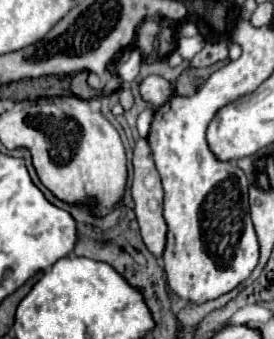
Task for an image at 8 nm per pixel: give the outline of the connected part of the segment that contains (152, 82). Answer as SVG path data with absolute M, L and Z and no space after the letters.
M148 76L140 84L140 96L148 106L160 108L172 96L170 82L162 76Z

